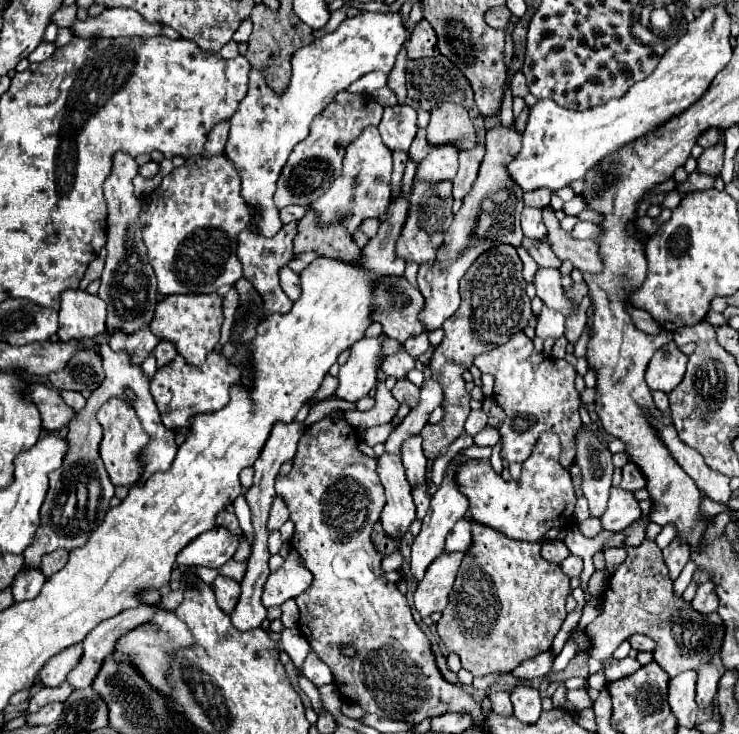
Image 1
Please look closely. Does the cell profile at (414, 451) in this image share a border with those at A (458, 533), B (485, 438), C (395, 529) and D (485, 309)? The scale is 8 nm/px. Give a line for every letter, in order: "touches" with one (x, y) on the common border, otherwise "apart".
A: apart
B: apart
C: touches (404, 471)
D: touches (422, 447)

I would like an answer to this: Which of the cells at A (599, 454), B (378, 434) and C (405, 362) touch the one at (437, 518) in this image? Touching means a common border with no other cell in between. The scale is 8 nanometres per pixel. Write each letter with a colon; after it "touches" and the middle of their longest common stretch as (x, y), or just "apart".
A: apart
B: apart
C: apart

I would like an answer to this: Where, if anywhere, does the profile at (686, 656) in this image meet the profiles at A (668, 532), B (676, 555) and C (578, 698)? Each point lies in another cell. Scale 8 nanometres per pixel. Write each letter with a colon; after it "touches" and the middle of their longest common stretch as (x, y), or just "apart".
A: touches (657, 545)
B: touches (666, 566)
C: apart

